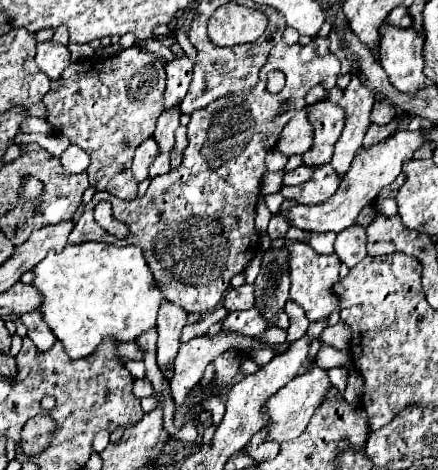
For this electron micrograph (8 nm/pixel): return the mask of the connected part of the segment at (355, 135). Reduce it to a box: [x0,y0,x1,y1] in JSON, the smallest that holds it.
[332,69,376,177]

